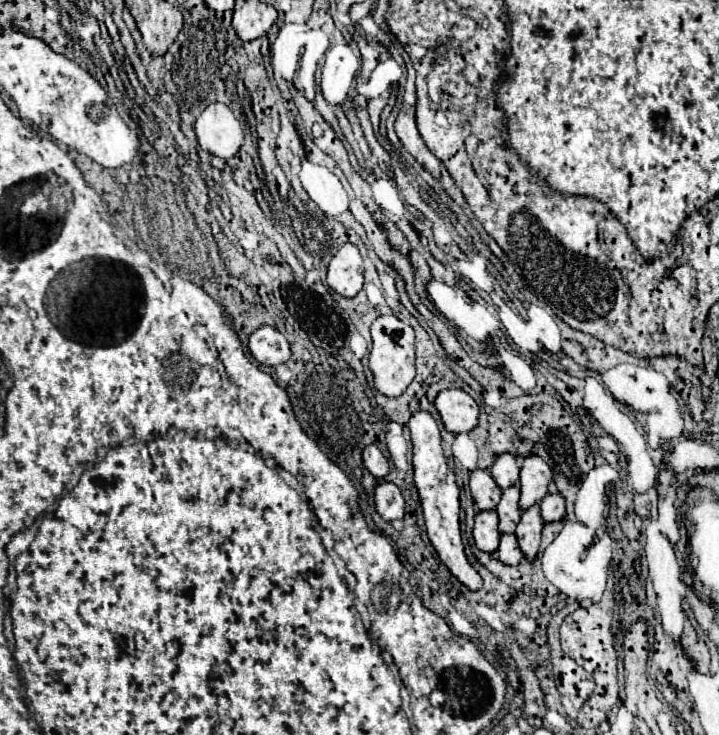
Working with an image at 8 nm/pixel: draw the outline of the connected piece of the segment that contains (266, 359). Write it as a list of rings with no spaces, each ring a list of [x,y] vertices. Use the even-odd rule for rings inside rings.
[[[261,326],[249,336],[249,352],[259,364],[279,366],[291,358],[287,338],[271,326]]]

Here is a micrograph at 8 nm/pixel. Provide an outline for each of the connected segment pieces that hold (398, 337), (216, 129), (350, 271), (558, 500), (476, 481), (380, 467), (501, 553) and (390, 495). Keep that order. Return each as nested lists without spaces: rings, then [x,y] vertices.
[[[379,316],[371,324],[373,348],[369,354],[369,368],[375,376],[375,388],[385,396],[399,396],[415,378],[415,332],[397,316]]]
[[[213,102],[203,110],[195,122],[195,134],[197,132],[199,146],[221,158],[231,158],[243,144],[241,122],[223,102]]]
[[[343,244],[329,262],[329,286],[347,298],[353,298],[363,286],[363,258],[355,244]]]
[[[559,492],[547,494],[541,500],[541,516],[543,516],[545,522],[563,520],[563,516],[565,516],[565,498]]]
[[[475,468],[469,478],[469,488],[479,510],[493,510],[501,498],[501,488],[493,476],[481,468]]]
[[[367,446],[363,450],[363,464],[365,468],[375,476],[375,478],[383,478],[389,472],[389,460],[385,458],[385,454],[377,448],[377,446]]]
[[[501,534],[501,544],[497,550],[497,558],[505,564],[519,564],[523,560],[523,552],[517,544],[517,536],[515,534]]]
[[[383,482],[375,490],[375,508],[383,520],[399,520],[405,516],[405,498],[399,486],[391,482]]]

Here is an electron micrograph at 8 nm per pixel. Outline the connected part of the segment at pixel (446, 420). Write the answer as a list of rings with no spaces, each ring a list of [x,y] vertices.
[[[443,390],[435,398],[435,408],[441,414],[445,428],[453,434],[471,432],[477,426],[479,406],[463,390]]]

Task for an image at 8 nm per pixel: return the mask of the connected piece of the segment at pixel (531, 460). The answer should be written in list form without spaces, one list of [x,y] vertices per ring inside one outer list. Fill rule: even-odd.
[[[527,456],[521,466],[521,500],[519,508],[525,510],[539,502],[547,494],[547,484],[551,480],[551,468],[539,456]]]

